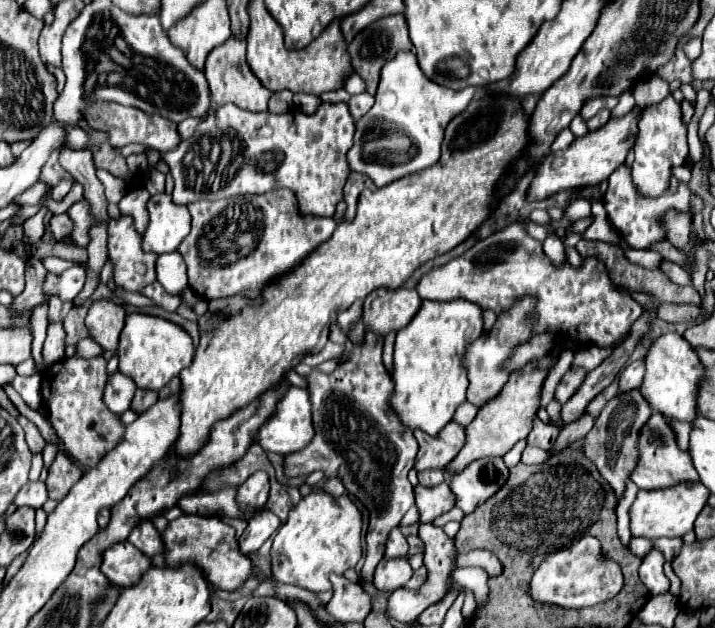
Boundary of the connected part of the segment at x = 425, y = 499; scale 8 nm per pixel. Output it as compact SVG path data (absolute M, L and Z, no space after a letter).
M440 483L434 487L414 487L416 493L416 507L420 511L420 521L422 523L432 523L438 515L450 511L456 505L456 497L448 483Z

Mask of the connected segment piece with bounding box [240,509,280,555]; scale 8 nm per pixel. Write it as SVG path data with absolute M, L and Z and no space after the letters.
M268 509L252 515L252 517L248 519L246 531L244 531L242 537L240 537L240 549L242 549L246 555L254 553L258 547L262 547L262 543L264 543L278 527L280 527L280 519L278 519L272 511L268 511Z

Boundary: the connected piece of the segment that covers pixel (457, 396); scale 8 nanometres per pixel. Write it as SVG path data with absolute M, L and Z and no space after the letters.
M424 299L412 321L396 333L392 373L394 395L390 403L402 423L410 429L424 429L428 435L438 435L438 431L454 417L458 405L466 401L470 383L462 357L468 343L482 335L482 313L484 309L468 299Z

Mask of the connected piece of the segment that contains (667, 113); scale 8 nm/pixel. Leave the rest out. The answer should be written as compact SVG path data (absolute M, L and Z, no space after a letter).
M672 95L662 99L656 105L650 105L642 111L636 135L636 153L634 153L634 167L632 179L638 191L646 197L658 197L670 185L670 169L676 165L684 165L684 157L688 155L688 141L686 141L686 123L682 119L680 103Z

